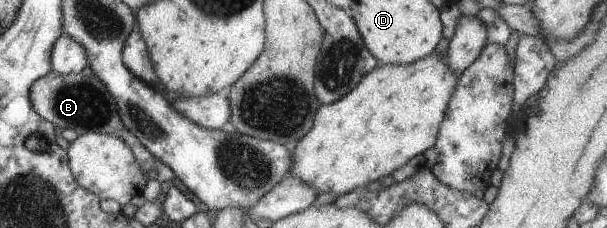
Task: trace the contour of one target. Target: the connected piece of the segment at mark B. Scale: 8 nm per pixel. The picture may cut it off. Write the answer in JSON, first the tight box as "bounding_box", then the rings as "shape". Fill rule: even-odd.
{"bounding_box":[29,71,171,182],"shape":[[[82,71],[78,74],[60,75],[49,72],[45,76],[34,80],[29,89],[29,101],[34,113],[42,120],[51,123],[57,132],[71,129],[76,134],[82,135],[92,131],[97,134],[108,134],[119,137],[126,147],[129,147],[133,159],[137,161],[141,172],[147,180],[167,182],[171,178],[169,167],[166,167],[157,157],[153,157],[139,141],[121,123],[121,119],[115,110],[114,101],[103,83],[92,75]]]}

